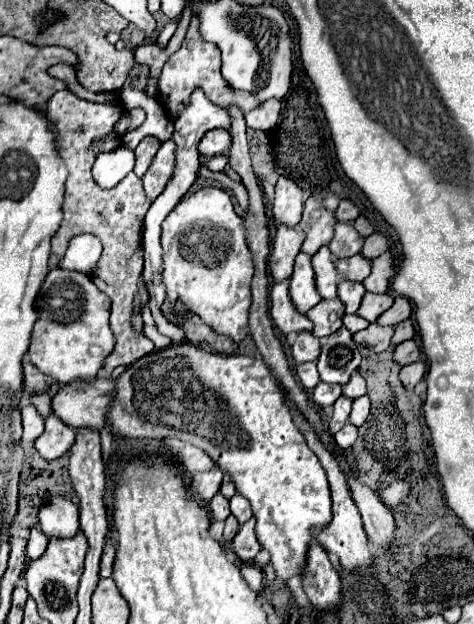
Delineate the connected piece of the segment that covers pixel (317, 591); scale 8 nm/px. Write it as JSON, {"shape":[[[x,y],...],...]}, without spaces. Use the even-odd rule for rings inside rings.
{"shape":[[[315,540],[309,542],[309,556],[305,558],[303,590],[309,602],[319,608],[337,608],[341,602],[341,580],[335,568],[331,566],[325,550]]]}

